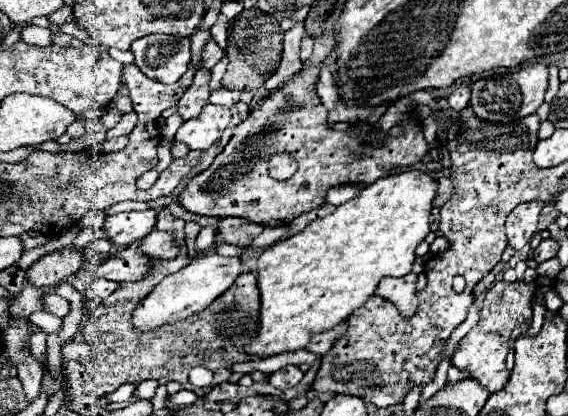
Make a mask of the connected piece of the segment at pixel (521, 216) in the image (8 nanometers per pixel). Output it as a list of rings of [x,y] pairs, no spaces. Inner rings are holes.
[[[540,201],[522,203],[506,218],[506,236],[514,248],[523,248],[531,241],[543,207],[544,203]]]

